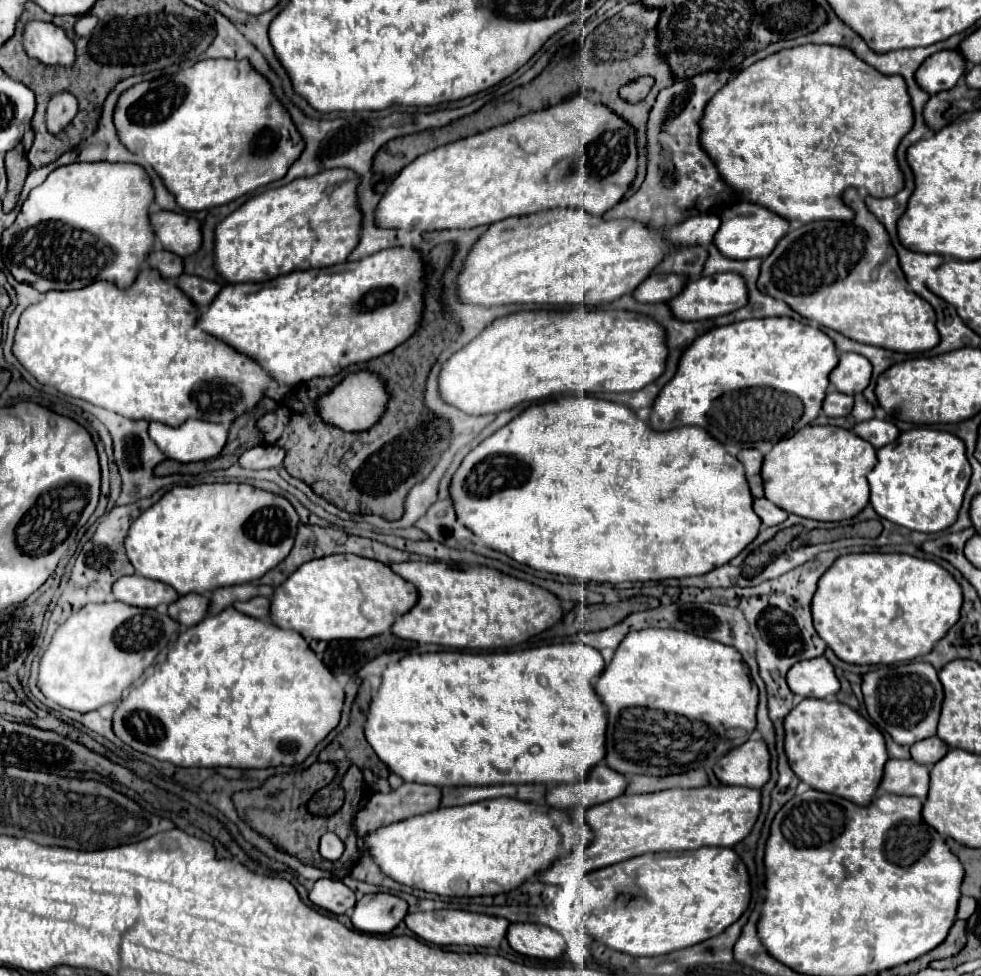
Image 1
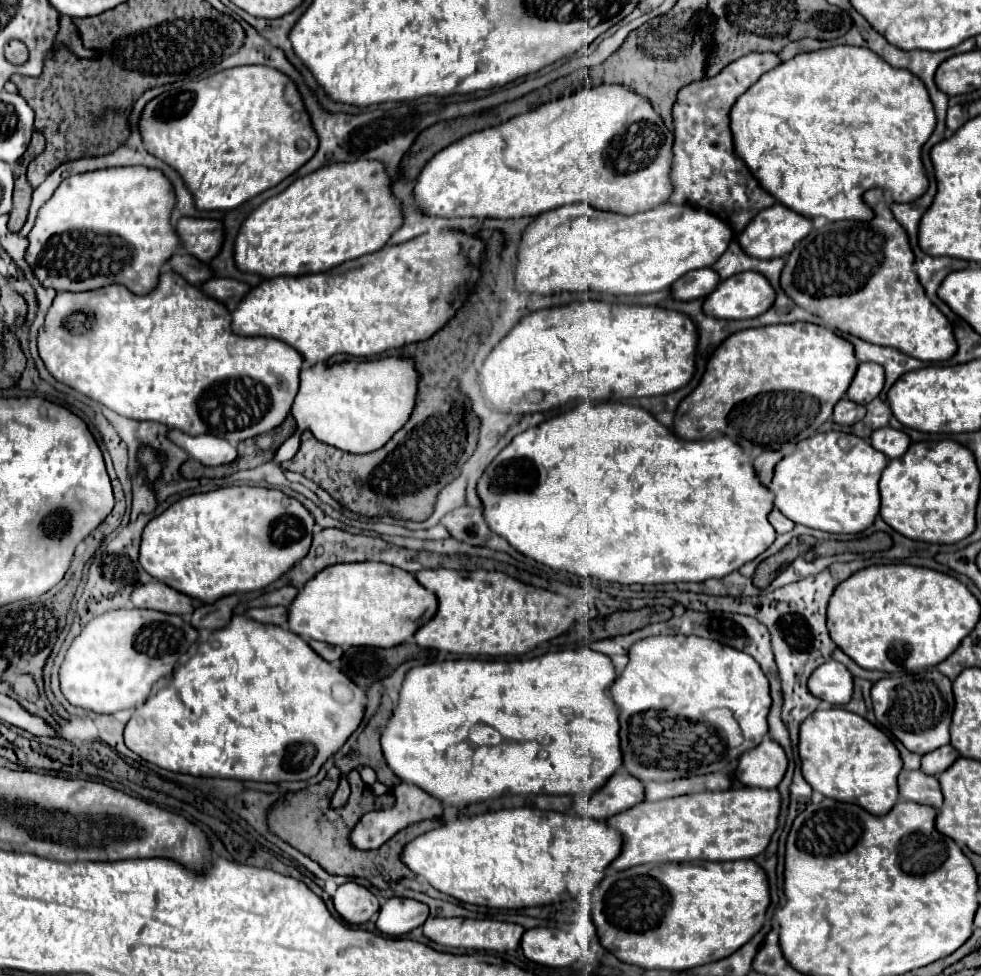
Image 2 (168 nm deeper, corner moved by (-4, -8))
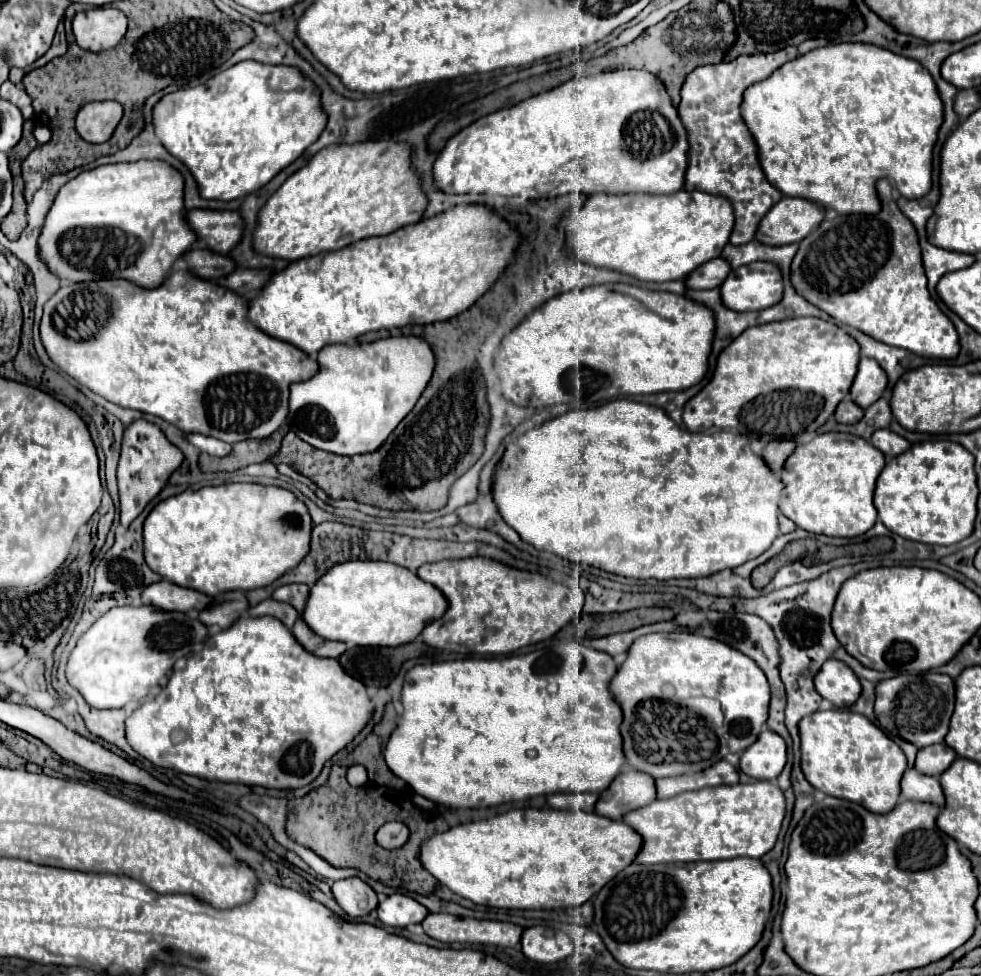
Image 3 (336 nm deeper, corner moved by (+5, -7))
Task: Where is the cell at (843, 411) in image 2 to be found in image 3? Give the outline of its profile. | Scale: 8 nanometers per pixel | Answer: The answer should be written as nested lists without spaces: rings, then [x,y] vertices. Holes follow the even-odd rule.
[[[844,398],[838,404],[838,408],[834,412],[834,418],[840,424],[856,424],[862,418],[862,414],[864,414],[864,410],[858,404],[854,404],[850,398]]]

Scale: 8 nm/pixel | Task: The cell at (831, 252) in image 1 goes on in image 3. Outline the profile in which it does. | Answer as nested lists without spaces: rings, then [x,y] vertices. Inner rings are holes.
[[[880,180],[882,184],[882,210],[874,216],[856,216],[856,214],[846,214],[846,216],[836,216],[832,220],[824,220],[820,222],[820,226],[816,230],[812,230],[804,240],[798,242],[798,252],[792,260],[792,266],[790,266],[790,280],[792,280],[792,286],[794,290],[806,298],[810,304],[814,304],[816,308],[820,308],[822,312],[830,314],[838,324],[846,324],[846,326],[852,326],[868,336],[872,336],[874,340],[878,342],[884,342],[884,344],[890,344],[890,346],[896,346],[896,348],[904,348],[904,350],[910,350],[922,358],[956,358],[958,356],[958,334],[954,330],[954,324],[948,320],[948,316],[938,308],[938,304],[930,298],[930,292],[926,288],[926,274],[922,270],[922,256],[920,256],[920,246],[918,246],[918,238],[916,238],[916,230],[914,226],[910,224],[910,220],[898,210],[896,202],[890,198],[890,182],[888,180]]]

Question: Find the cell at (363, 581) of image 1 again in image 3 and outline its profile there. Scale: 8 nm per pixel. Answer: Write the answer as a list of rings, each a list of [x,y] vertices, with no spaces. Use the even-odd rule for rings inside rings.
[[[350,560],[332,566],[322,578],[318,578],[314,586],[310,586],[310,594],[300,618],[314,634],[326,640],[338,640],[348,646],[400,646],[418,638],[422,628],[428,622],[440,618],[446,608],[448,602],[440,594],[440,590],[432,584],[422,582],[414,572],[394,566],[390,562]]]

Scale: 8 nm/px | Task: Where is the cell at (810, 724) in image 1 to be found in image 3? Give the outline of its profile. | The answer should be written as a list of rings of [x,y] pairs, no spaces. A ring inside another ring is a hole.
[[[818,710],[800,720],[800,768],[806,780],[820,792],[858,802],[874,814],[890,812],[900,796],[900,778],[906,756],[876,724],[850,710]]]

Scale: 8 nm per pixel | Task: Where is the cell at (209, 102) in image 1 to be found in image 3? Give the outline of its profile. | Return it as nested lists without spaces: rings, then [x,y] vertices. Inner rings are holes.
[[[246,60],[212,76],[198,88],[184,88],[162,96],[152,110],[152,124],[162,146],[192,172],[200,198],[228,202],[260,190],[280,170],[302,156],[302,152],[322,134],[326,114],[322,114],[320,108],[320,92],[298,68],[266,66]]]

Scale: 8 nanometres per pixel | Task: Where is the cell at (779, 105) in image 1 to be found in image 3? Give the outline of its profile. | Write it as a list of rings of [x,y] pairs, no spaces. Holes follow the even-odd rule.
[[[832,44],[824,48],[816,48],[804,56],[798,56],[778,70],[774,70],[768,78],[752,84],[744,92],[744,100],[740,106],[740,114],[744,124],[748,126],[754,142],[758,144],[758,160],[768,178],[768,182],[778,188],[784,196],[810,200],[826,210],[834,210],[838,214],[876,214],[880,210],[878,196],[874,194],[874,184],[880,178],[892,182],[892,186],[904,198],[922,198],[928,194],[932,186],[932,148],[938,138],[938,128],[942,124],[942,102],[938,102],[938,92],[934,90],[934,80],[926,72],[926,68],[918,66],[918,62],[902,58],[898,54],[890,54],[890,50],[882,50],[874,44]]]

